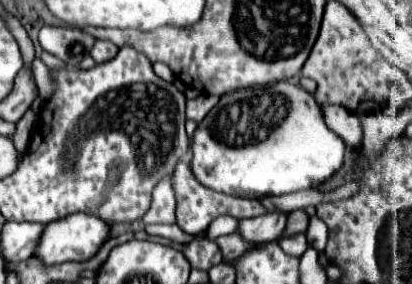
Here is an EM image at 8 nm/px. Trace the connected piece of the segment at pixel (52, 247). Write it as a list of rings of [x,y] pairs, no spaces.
[[[73,213],[67,219],[59,219],[55,223],[49,223],[43,239],[39,241],[39,247],[35,255],[39,255],[45,263],[63,263],[63,261],[87,261],[97,255],[101,245],[109,239],[111,223],[99,219],[97,215],[89,213]]]

